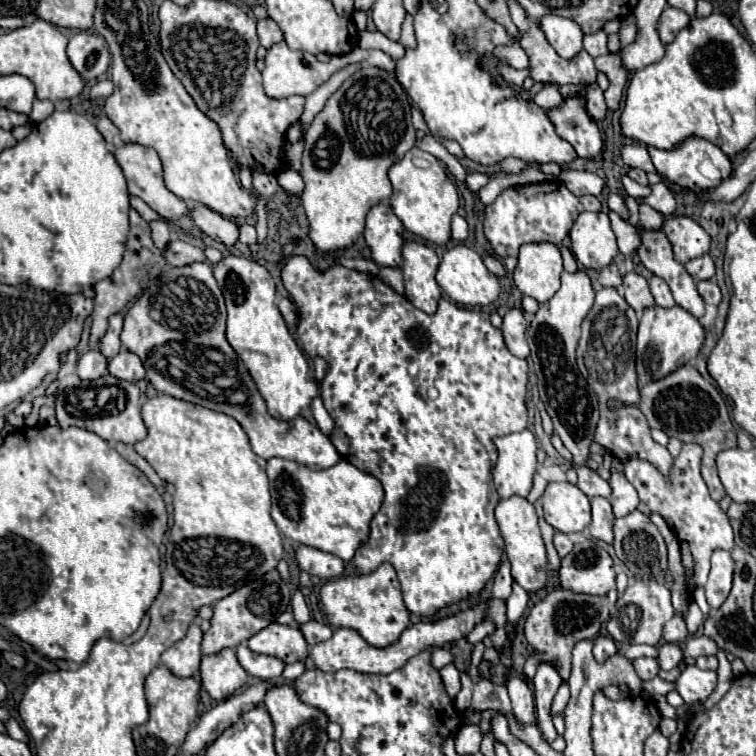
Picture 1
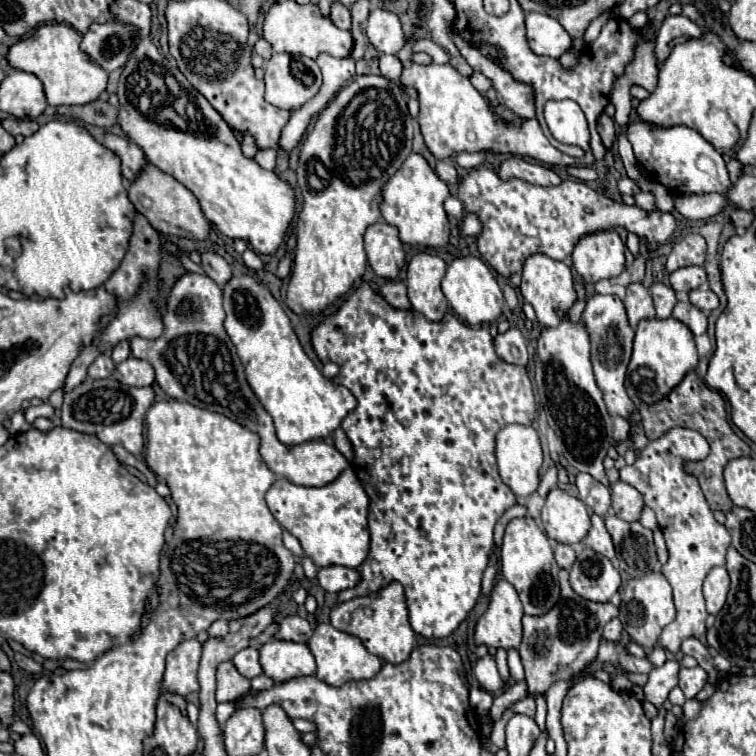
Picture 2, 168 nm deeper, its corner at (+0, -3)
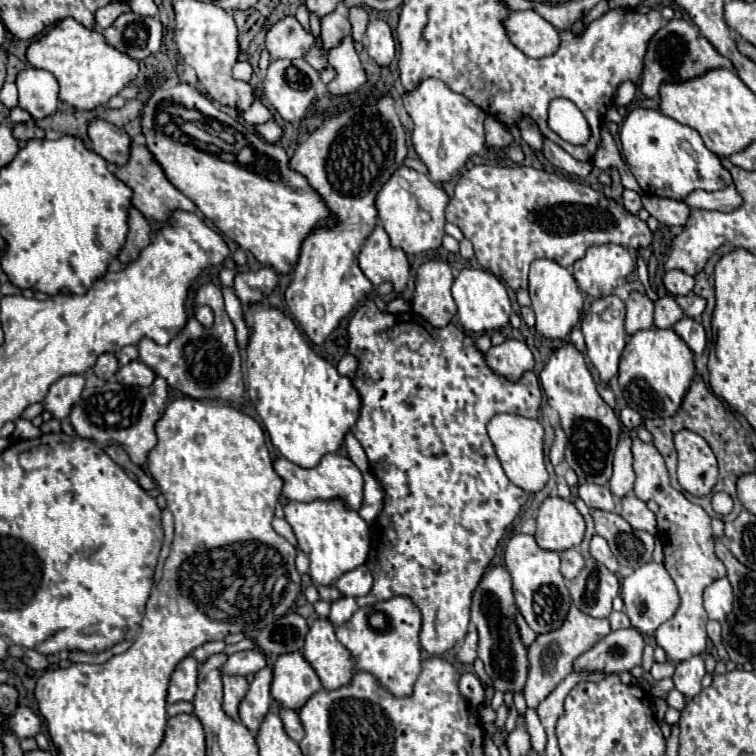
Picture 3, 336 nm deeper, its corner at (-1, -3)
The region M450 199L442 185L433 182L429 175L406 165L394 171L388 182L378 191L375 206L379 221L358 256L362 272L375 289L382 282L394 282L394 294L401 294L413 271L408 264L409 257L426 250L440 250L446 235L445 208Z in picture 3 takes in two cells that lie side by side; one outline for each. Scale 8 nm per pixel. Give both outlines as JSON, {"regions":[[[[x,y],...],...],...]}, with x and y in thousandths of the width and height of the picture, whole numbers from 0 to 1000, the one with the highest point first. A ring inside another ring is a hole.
{"regions":[[[[533,218],[500,253],[496,263],[500,296],[513,308],[519,325],[534,331],[540,340],[563,331],[582,331],[590,311],[589,275],[595,263],[585,245],[573,241],[567,231]]],[[[499,296],[484,316],[474,347],[484,368],[500,382],[505,373],[521,373],[521,389],[530,389],[537,381],[546,358],[540,349],[542,341],[530,328],[519,325],[511,304]]]]}

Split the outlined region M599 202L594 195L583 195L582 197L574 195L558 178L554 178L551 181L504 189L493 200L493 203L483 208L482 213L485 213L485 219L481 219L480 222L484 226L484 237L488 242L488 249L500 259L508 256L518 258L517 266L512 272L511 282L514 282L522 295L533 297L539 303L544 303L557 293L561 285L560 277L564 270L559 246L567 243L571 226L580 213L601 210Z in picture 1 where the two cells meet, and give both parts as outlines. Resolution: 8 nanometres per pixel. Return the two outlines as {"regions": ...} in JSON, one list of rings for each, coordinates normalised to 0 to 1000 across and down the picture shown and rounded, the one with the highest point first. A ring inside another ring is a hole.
{"regions":[[[[733,235],[729,239],[667,250],[652,265],[652,269],[639,275],[638,282],[642,282],[642,290],[636,290],[635,294],[640,299],[640,313],[646,320],[648,333],[661,343],[672,339],[685,341],[685,332],[694,321],[729,320],[737,325],[750,321],[753,306],[765,284],[771,279],[794,279],[795,269],[792,267],[786,258],[770,261],[759,258],[738,235]]],[[[729,320],[694,321],[685,332],[685,348],[677,360],[676,373],[680,373],[690,390],[720,401],[741,382],[745,357],[739,325]]]]}

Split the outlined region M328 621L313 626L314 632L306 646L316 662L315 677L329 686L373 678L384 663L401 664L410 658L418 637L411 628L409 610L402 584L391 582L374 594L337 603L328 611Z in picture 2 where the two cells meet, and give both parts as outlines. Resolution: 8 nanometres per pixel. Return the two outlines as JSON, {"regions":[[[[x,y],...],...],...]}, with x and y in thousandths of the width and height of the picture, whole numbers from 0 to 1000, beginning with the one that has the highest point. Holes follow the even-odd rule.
{"regions":[[[[520,769],[495,786],[446,798],[440,806],[434,808],[434,813],[438,813],[434,823],[442,831],[475,844],[483,858],[500,868],[507,877],[525,880],[537,876],[553,852],[553,848],[549,849],[553,843],[542,827],[536,783],[528,770]]],[[[430,821],[430,825],[422,825],[422,828],[417,825],[414,832],[415,836],[411,845],[405,849],[405,854],[417,869],[417,896],[419,898],[435,907],[448,909],[458,902],[488,899],[504,886],[504,881],[508,878],[507,873],[503,873],[496,865],[488,864],[475,844],[450,836],[434,821]]]]}

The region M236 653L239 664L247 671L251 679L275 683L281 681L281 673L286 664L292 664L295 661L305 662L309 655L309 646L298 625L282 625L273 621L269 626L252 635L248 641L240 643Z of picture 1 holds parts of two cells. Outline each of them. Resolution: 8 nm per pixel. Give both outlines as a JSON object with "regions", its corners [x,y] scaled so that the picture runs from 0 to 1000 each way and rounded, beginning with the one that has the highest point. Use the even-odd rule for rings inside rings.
{"regions":[[[[365,821],[333,840],[325,853],[337,864],[368,869],[378,878],[403,876],[409,866],[409,854],[396,828],[373,827]]],[[[325,849],[317,851],[312,857],[316,878],[335,899],[348,899],[354,902],[369,902],[373,898],[372,890],[377,885],[378,877],[368,869],[337,864],[327,856]]]]}

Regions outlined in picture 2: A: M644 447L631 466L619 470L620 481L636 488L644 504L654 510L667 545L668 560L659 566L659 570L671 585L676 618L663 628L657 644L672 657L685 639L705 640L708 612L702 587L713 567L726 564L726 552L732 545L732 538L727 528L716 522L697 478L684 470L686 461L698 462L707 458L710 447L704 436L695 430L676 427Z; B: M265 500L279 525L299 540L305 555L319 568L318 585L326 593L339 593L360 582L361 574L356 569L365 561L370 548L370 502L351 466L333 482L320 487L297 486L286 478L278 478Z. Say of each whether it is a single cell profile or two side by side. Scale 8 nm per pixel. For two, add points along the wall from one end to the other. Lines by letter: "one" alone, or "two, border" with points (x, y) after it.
A: one
B: two, border (319, 569), (322, 566), (333, 564), (353, 567), (355, 569)

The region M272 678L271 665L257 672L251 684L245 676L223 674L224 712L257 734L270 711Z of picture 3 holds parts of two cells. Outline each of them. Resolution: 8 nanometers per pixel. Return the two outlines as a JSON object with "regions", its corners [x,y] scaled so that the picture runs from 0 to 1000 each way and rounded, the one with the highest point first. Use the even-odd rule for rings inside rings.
{"regions":[[[[358,880],[340,889],[335,902],[329,905],[327,918],[316,931],[316,955],[337,971],[341,970],[349,948],[357,940],[360,897]]],[[[295,892],[292,898],[295,902],[295,939],[304,950],[316,954],[316,931],[327,918],[329,902],[325,901],[324,894],[306,892]]]]}

